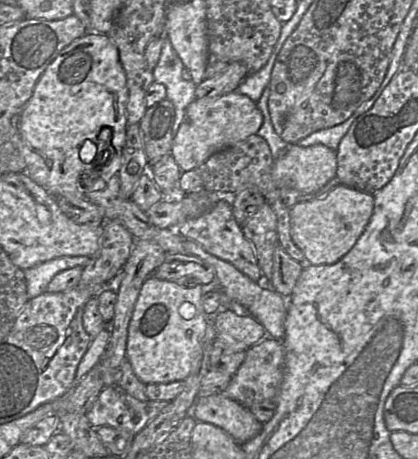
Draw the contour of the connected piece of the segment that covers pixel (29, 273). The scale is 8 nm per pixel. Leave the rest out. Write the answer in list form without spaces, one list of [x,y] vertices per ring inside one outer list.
[[[63,256],[23,270],[29,299],[45,292],[56,274],[74,267],[85,268],[90,263],[90,259],[85,256]]]

